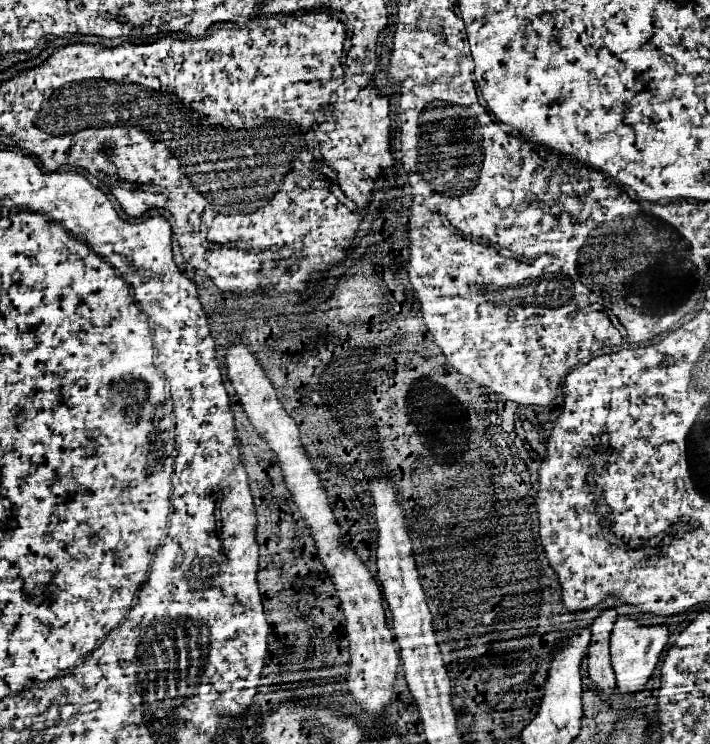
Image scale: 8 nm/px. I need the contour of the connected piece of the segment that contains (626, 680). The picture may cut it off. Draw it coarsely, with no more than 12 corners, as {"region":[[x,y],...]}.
{"region":[[620,616],[610,656],[620,692],[652,676],[668,626]]}

